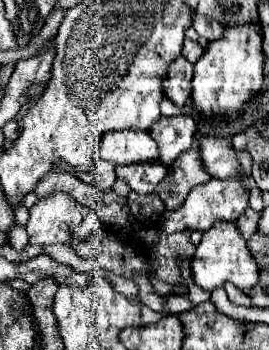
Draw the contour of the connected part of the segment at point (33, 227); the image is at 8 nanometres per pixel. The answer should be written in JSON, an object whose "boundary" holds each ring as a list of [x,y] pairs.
{"boundary":[[[54,190],[52,194],[40,198],[30,208],[30,218],[26,222],[26,232],[30,236],[32,246],[44,246],[44,244],[68,244],[70,232],[76,234],[80,240],[86,240],[96,230],[100,230],[100,220],[94,212],[84,208],[80,202],[76,202],[70,194],[62,190]]]}

